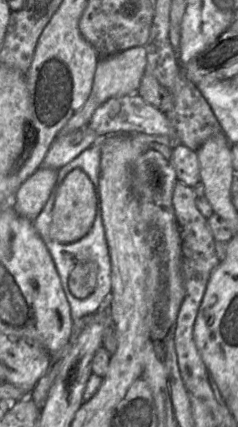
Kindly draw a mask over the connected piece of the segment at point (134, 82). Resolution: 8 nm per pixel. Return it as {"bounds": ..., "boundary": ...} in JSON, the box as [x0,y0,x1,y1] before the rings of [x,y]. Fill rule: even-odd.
{"bounds":[61,46,147,133],"boundary":[[[135,46],[109,56],[100,56],[91,93],[83,107],[76,112],[66,123],[61,133],[72,133],[87,126],[95,110],[108,99],[135,93],[147,66],[144,46]]]}

